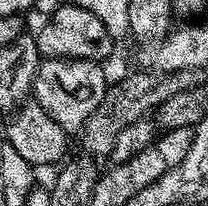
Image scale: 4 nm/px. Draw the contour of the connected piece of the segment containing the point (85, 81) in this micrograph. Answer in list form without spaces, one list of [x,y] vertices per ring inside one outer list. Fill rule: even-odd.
[[[44,59],[35,75],[34,103],[40,104],[45,114],[49,114],[49,118],[53,118],[53,122],[68,134],[78,133],[107,92],[109,79],[103,73],[103,67],[102,63],[94,60]]]

